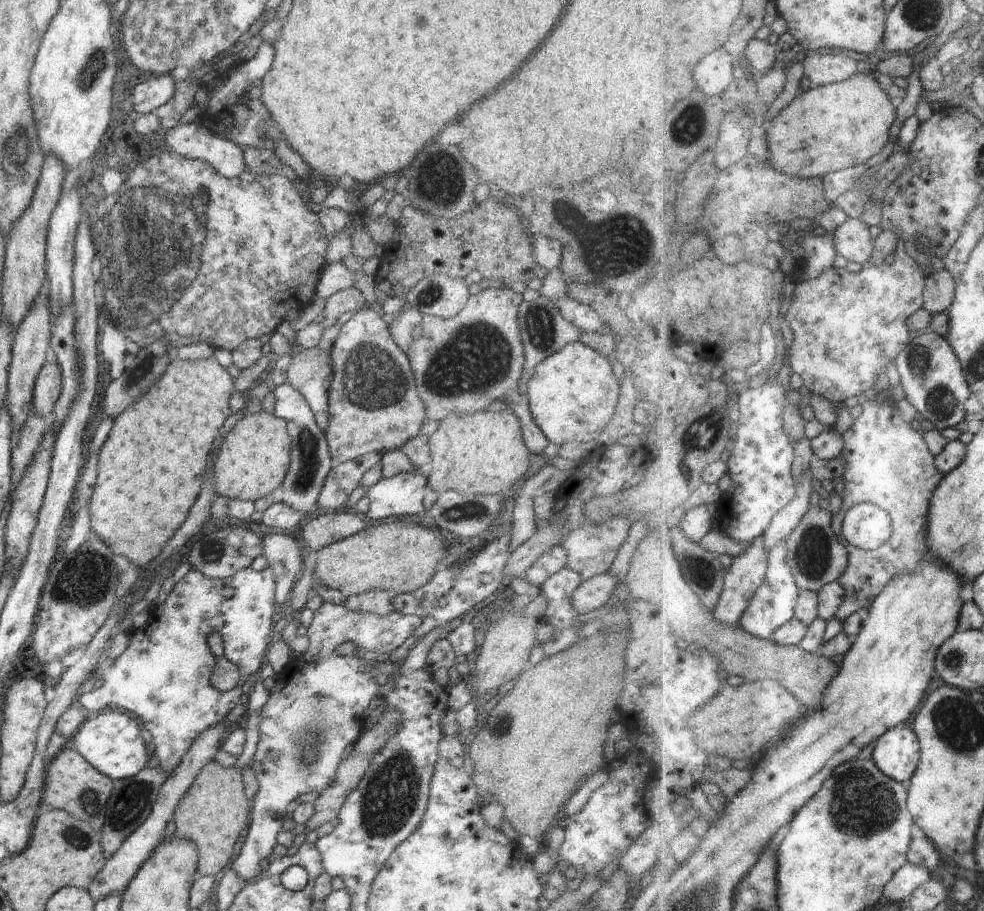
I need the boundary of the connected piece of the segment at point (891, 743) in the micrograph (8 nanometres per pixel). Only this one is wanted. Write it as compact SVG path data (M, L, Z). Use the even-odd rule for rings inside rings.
M907 723L904 728L890 730L886 736L879 739L872 758L890 778L909 785L918 772L922 753L923 746L921 745L919 734L910 723Z

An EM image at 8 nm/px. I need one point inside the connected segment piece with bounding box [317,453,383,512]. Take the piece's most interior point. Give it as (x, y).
(340, 481)

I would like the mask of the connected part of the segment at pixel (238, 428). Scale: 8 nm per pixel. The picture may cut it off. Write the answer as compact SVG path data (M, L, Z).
M274 413L244 414L223 440L214 464L213 485L217 495L255 502L283 484L291 461L292 439L287 424Z

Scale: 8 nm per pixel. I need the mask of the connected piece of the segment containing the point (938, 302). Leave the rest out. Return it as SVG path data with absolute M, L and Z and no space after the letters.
M947 268L927 277L925 308L930 312L950 312L957 295L958 278Z

